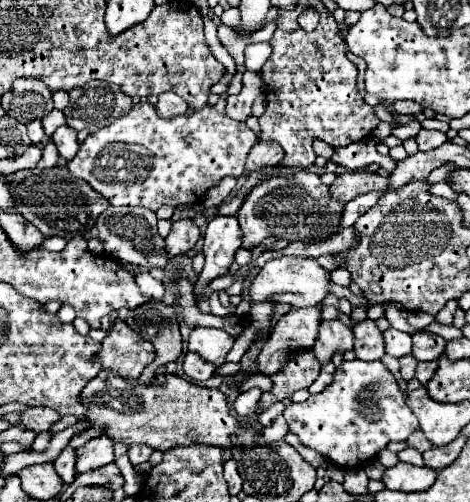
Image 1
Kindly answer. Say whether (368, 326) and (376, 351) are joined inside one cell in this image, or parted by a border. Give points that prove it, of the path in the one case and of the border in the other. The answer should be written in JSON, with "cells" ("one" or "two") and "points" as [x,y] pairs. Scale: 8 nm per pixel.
{"cells":"one","points":[[380,348]]}

